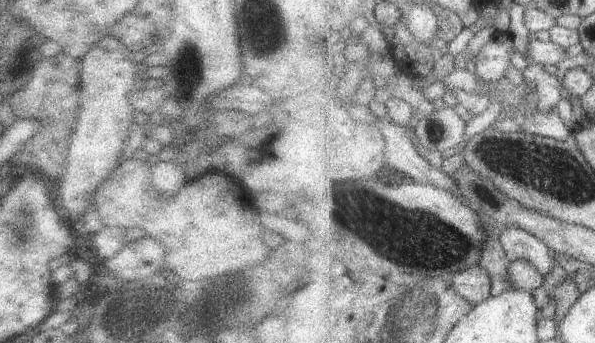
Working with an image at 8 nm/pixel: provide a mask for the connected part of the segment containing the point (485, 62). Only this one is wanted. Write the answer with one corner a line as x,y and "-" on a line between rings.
495,32
477,56
477,74
484,80
498,81
506,77
512,65
514,41
509,32

